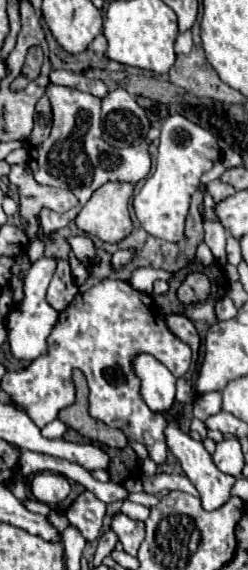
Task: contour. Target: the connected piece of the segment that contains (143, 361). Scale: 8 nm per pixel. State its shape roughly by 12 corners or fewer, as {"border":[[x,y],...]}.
{"border":[[138,355],[134,371],[152,411],[174,403],[174,375],[152,355]]}

